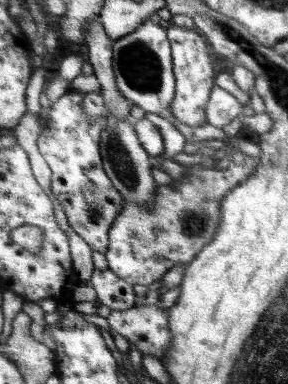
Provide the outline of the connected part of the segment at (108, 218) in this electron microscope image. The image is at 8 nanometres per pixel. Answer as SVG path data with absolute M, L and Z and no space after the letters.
M68 91L59 95L50 109L47 127L37 134L37 145L52 171L49 192L64 207L68 224L93 251L105 254L113 223L123 211L123 196L117 192L104 170L103 156L100 152L103 127L91 127L82 109L82 100L81 93Z

